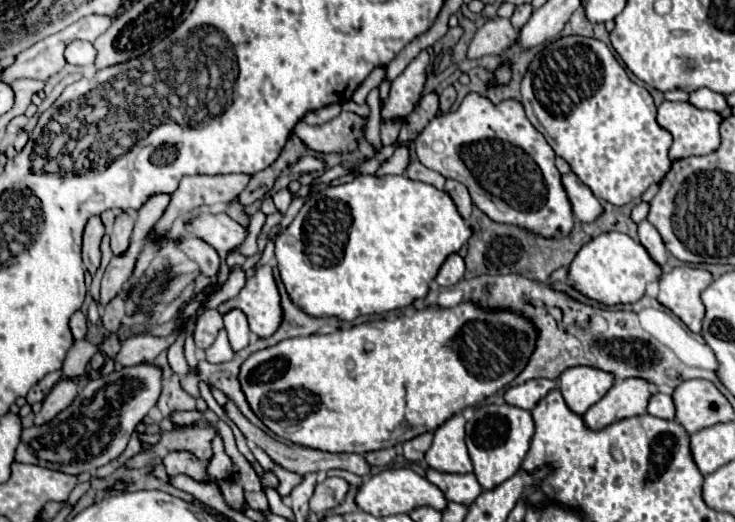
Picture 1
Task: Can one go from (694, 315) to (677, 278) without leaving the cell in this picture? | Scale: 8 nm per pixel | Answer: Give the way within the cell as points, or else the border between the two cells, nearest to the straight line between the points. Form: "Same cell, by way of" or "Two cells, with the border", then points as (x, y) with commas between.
Same cell, by way of (686, 298)

